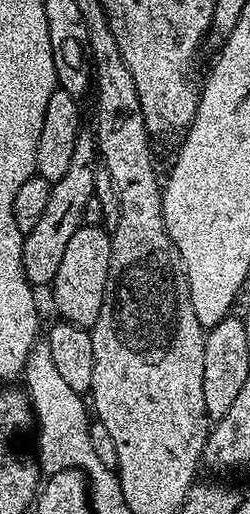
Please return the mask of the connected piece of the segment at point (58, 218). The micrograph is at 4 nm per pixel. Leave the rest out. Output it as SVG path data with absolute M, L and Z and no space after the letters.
M82 134L75 141L75 154L71 154L71 166L63 178L59 178L49 189L49 201L35 222L35 230L24 233L21 245L23 254L23 274L34 286L52 285L55 274L59 274L59 262L63 262L63 254L67 250L67 242L71 242L71 234L82 227L85 219L85 207L93 197L95 186L95 165L98 163L97 142L92 135Z

